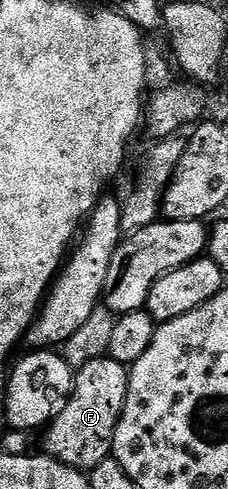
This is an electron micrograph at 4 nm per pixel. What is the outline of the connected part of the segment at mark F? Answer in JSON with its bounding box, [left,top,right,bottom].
[42,356,128,472]

